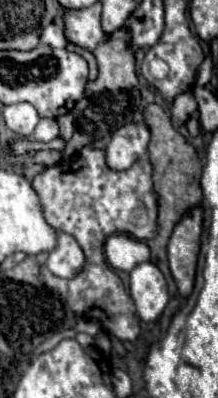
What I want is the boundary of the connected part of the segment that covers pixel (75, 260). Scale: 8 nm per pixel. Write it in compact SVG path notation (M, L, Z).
M58 231L56 239L58 239L58 245L54 251L50 251L46 267L56 277L72 279L84 265L84 253L82 253L80 245L76 243L76 239L72 239L72 235Z

